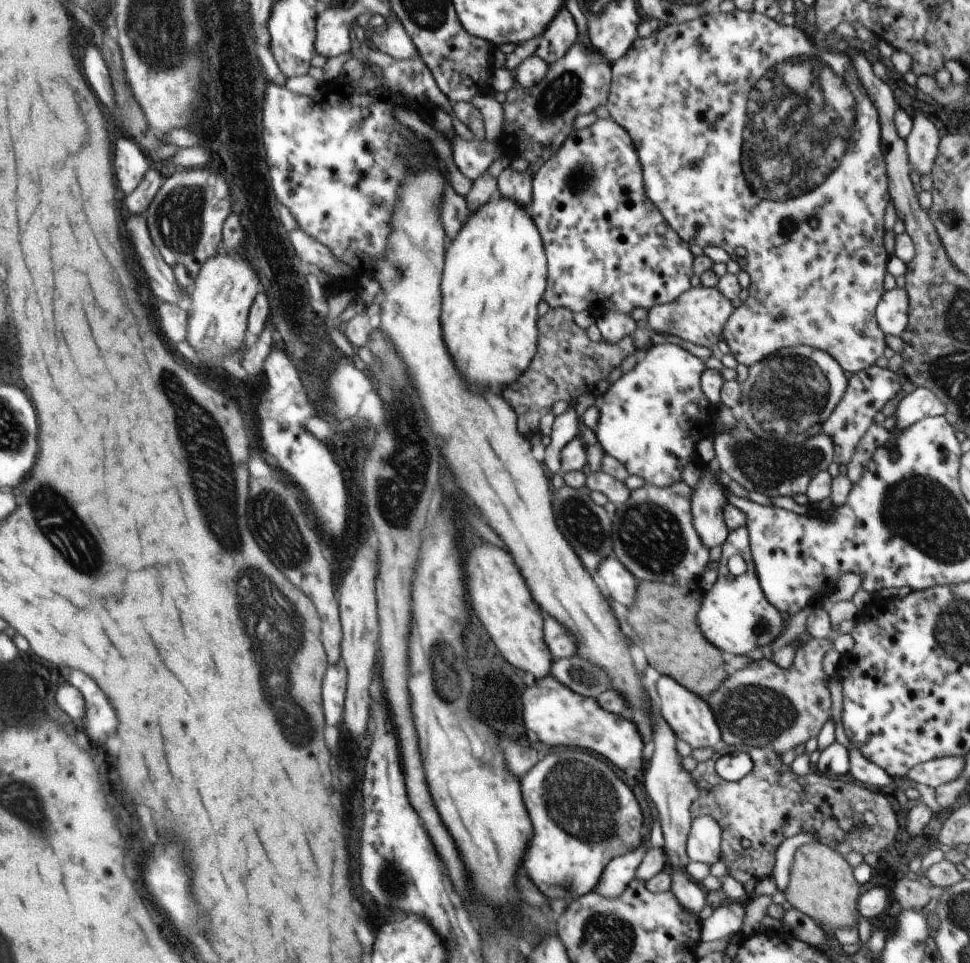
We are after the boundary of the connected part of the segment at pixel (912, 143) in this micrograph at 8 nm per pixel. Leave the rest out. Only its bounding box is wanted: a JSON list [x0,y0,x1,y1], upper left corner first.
[905,111,941,176]

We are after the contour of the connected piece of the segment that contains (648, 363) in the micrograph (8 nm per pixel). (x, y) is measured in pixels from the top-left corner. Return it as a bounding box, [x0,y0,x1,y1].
[596,343,717,488]

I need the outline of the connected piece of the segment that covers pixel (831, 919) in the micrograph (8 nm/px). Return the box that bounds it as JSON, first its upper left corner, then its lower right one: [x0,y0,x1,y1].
[783,840,862,933]

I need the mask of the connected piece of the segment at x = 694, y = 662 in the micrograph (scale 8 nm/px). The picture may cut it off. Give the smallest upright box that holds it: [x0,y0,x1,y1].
[626,581,728,699]

